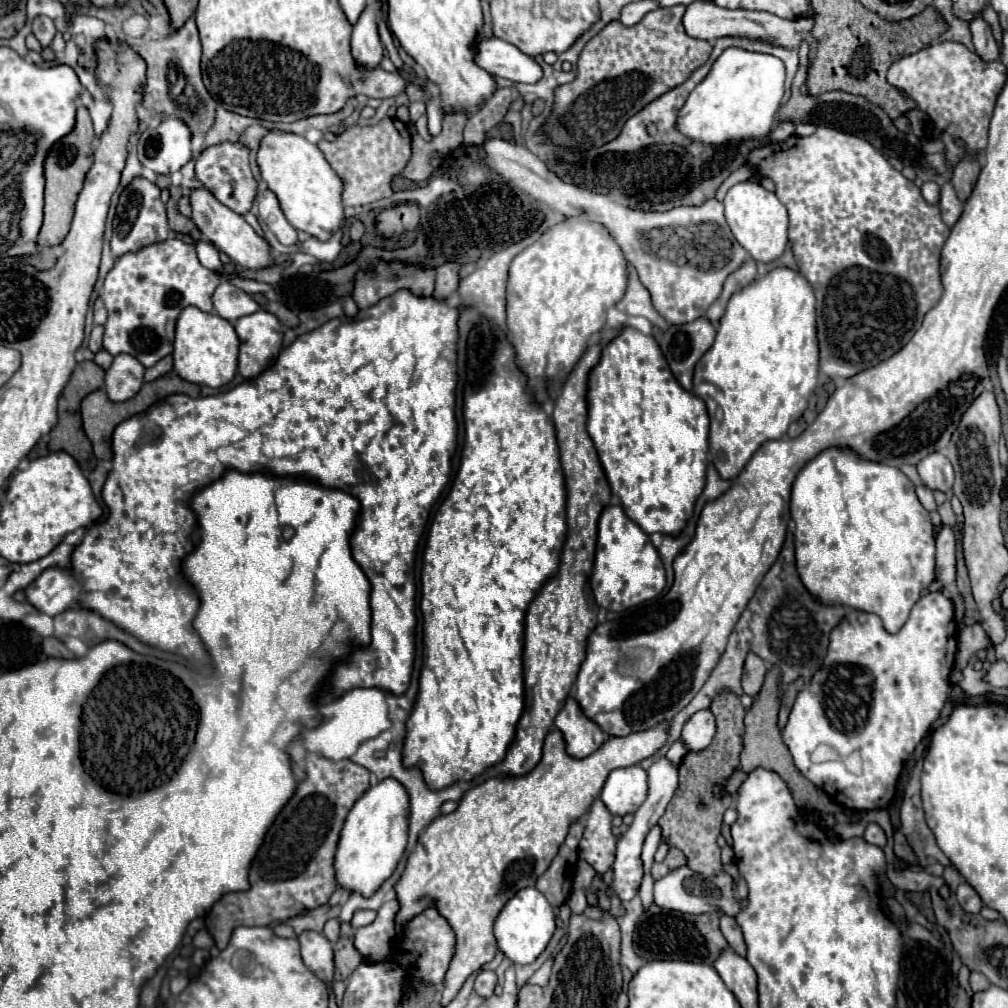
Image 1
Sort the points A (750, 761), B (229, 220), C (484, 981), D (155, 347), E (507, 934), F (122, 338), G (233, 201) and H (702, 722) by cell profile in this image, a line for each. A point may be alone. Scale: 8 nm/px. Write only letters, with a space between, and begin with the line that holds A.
A
B
C
D F
E
G
H

